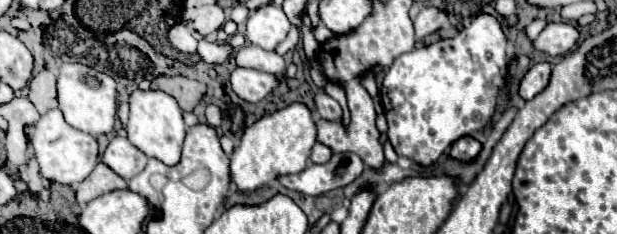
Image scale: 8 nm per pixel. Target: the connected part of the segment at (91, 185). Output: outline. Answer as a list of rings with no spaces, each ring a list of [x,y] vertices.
[[[99,162],[95,166],[95,170],[77,186],[77,202],[81,206],[85,206],[87,202],[95,200],[97,196],[111,192],[111,190],[119,190],[119,188],[127,188],[127,182],[117,176],[109,166],[105,166],[103,162]]]

